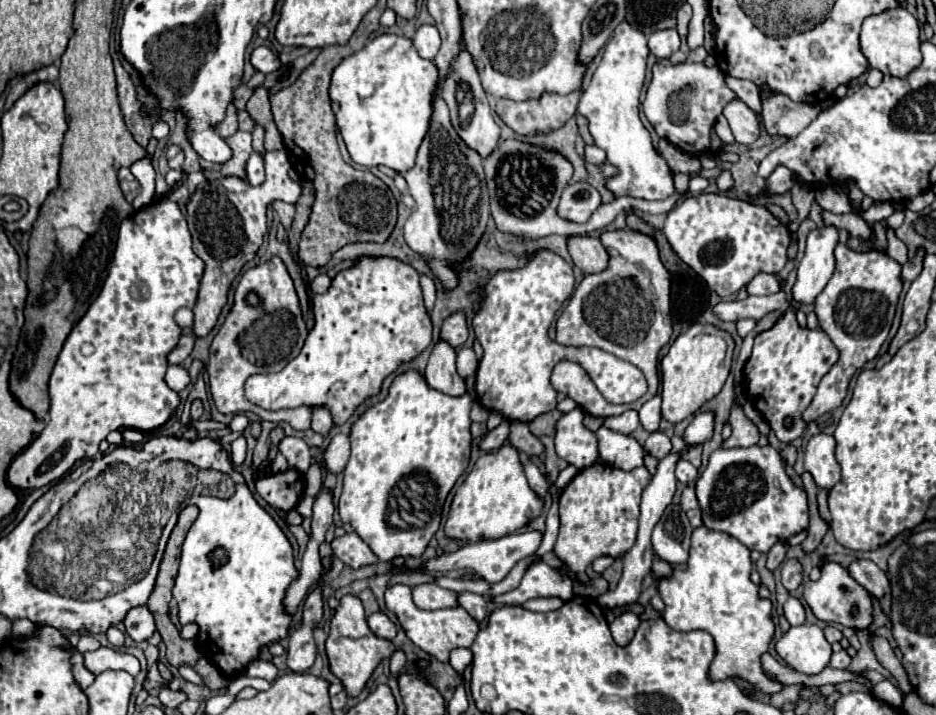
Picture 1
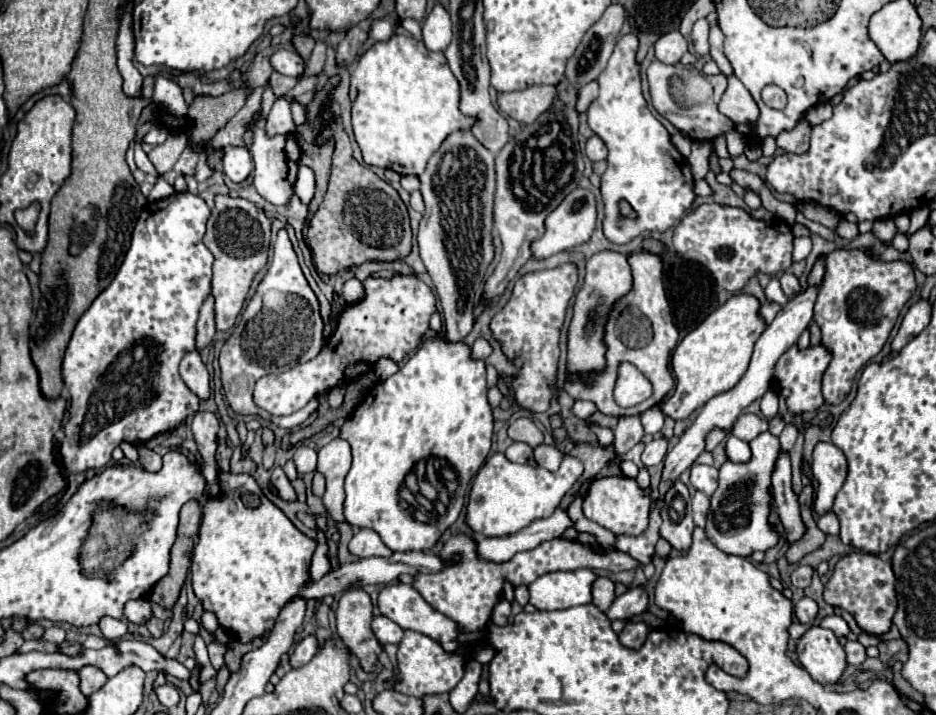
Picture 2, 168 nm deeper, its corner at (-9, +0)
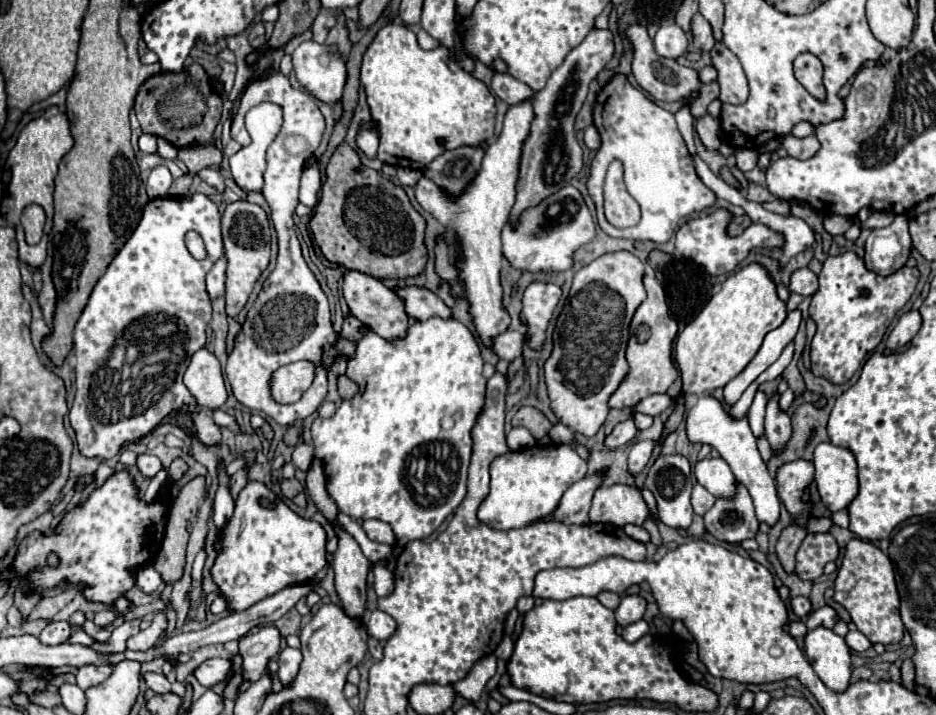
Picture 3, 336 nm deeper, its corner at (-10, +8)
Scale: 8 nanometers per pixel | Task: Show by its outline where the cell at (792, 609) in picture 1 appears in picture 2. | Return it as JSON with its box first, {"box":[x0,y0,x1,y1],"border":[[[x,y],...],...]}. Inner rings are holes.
{"box":[794,597,818,625],"border":[[[802,597],[796,605],[794,605],[794,615],[798,617],[798,621],[802,625],[810,625],[814,619],[816,619],[816,613],[818,613],[818,605],[814,599],[810,597]]]}

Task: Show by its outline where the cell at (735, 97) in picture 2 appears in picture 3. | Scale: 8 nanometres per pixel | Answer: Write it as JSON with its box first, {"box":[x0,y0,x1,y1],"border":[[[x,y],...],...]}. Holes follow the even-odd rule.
{"box":[711,43,749,105],"border":[[[715,43],[715,47],[711,49],[711,57],[715,69],[719,71],[717,81],[721,87],[721,103],[743,105],[749,97],[749,85],[739,59],[723,43]]]}

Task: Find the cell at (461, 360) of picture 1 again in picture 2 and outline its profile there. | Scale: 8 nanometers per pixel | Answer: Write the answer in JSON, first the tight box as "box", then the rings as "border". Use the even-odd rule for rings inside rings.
{"box":[472,339,492,359],"border":[[[476,339],[472,345],[472,357],[474,359],[486,359],[492,353],[492,345],[486,339]]]}

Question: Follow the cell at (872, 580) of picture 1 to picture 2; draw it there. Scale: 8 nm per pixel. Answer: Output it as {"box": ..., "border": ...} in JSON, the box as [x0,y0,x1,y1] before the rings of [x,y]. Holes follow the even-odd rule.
{"box":[824,553,896,637],"border":[[[848,553],[836,563],[834,573],[824,589],[824,601],[832,607],[846,609],[866,635],[882,637],[890,631],[892,617],[896,613],[894,583],[896,577],[888,561],[882,561],[878,555],[872,553]]]}

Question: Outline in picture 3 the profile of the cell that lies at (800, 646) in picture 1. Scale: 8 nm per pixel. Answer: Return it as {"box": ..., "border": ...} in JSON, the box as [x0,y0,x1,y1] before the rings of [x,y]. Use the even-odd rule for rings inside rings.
{"box":[805,627,851,691],"border":[[[815,627],[805,635],[805,655],[817,677],[833,691],[845,691],[851,677],[851,653],[833,629]]]}

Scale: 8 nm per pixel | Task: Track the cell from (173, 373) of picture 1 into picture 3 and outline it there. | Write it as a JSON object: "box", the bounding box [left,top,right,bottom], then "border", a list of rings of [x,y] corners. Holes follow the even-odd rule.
{"box":[183,349,227,409],"border":[[[199,349],[193,353],[189,367],[183,375],[183,383],[203,407],[219,409],[227,401],[221,365],[207,349]]]}

